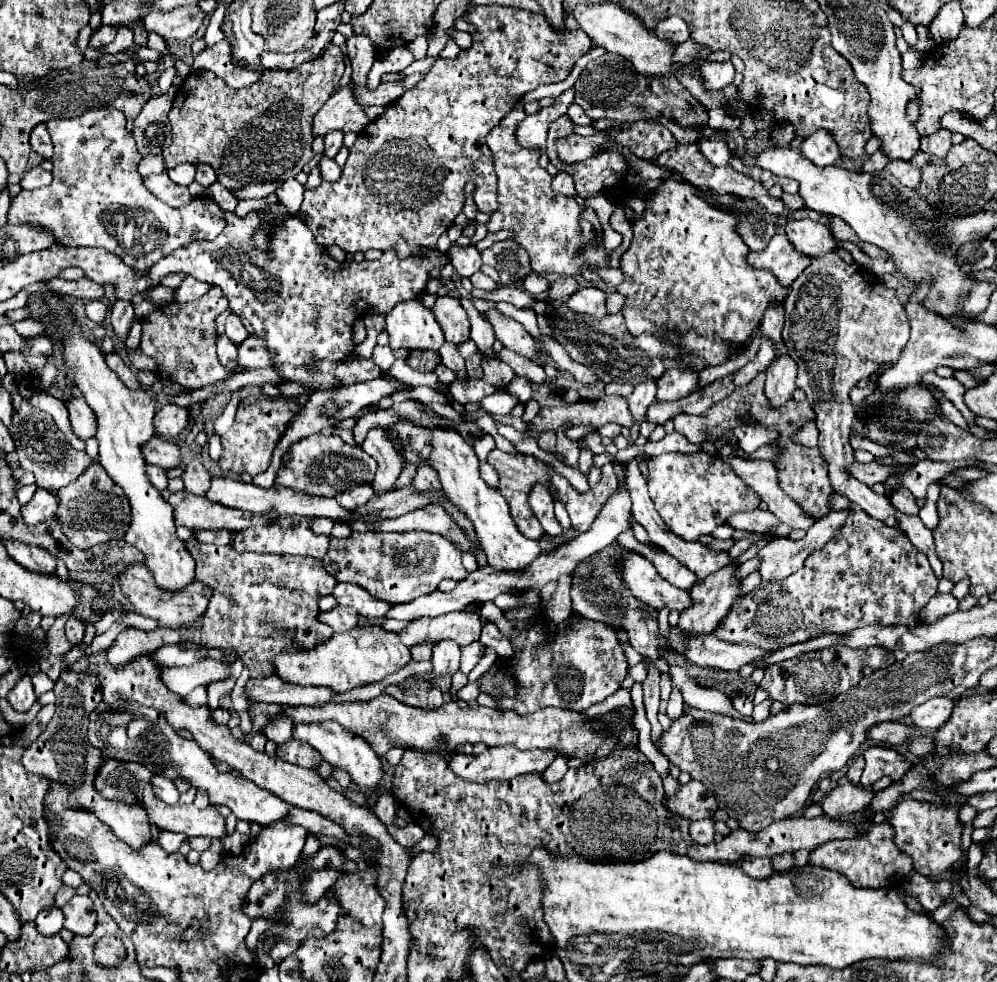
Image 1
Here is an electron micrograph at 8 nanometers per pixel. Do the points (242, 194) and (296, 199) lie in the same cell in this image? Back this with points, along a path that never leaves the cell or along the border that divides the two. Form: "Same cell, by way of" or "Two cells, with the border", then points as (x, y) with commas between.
Two cells, with the border (275, 193), (277, 188), (281, 186), (281, 182)

